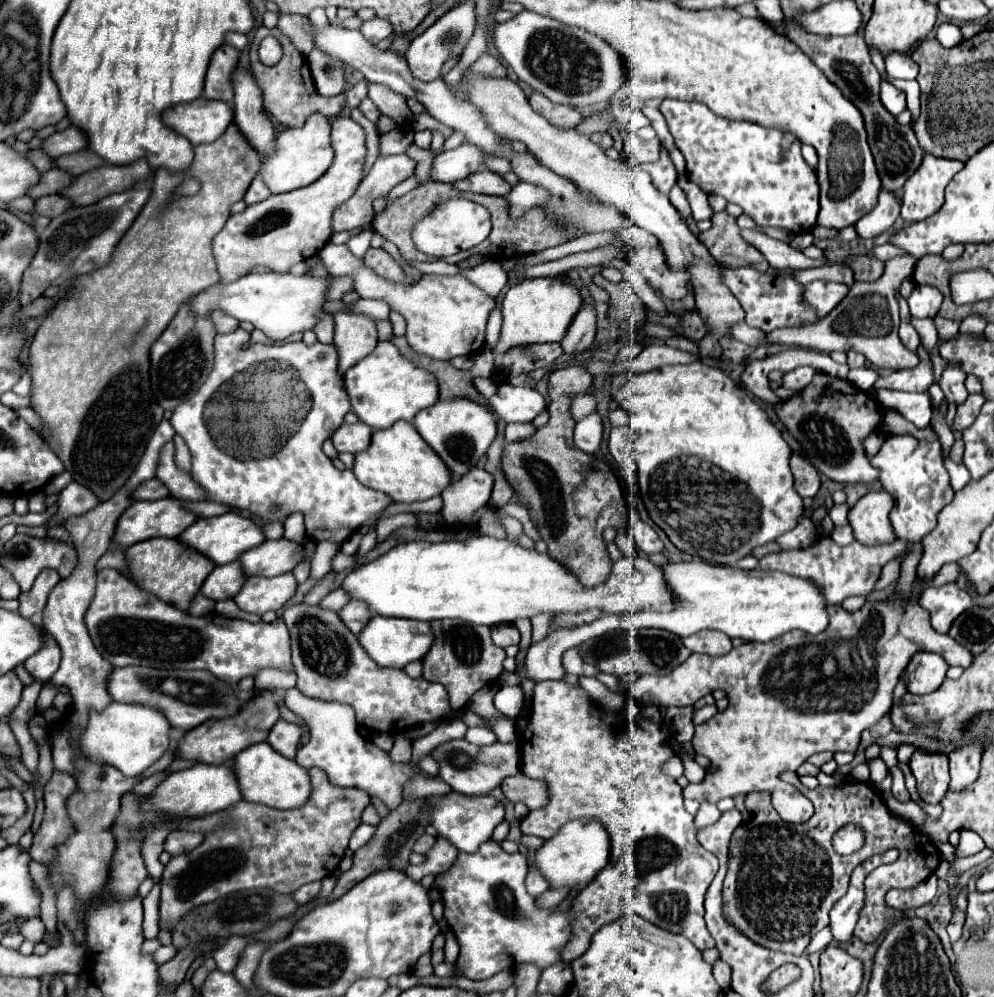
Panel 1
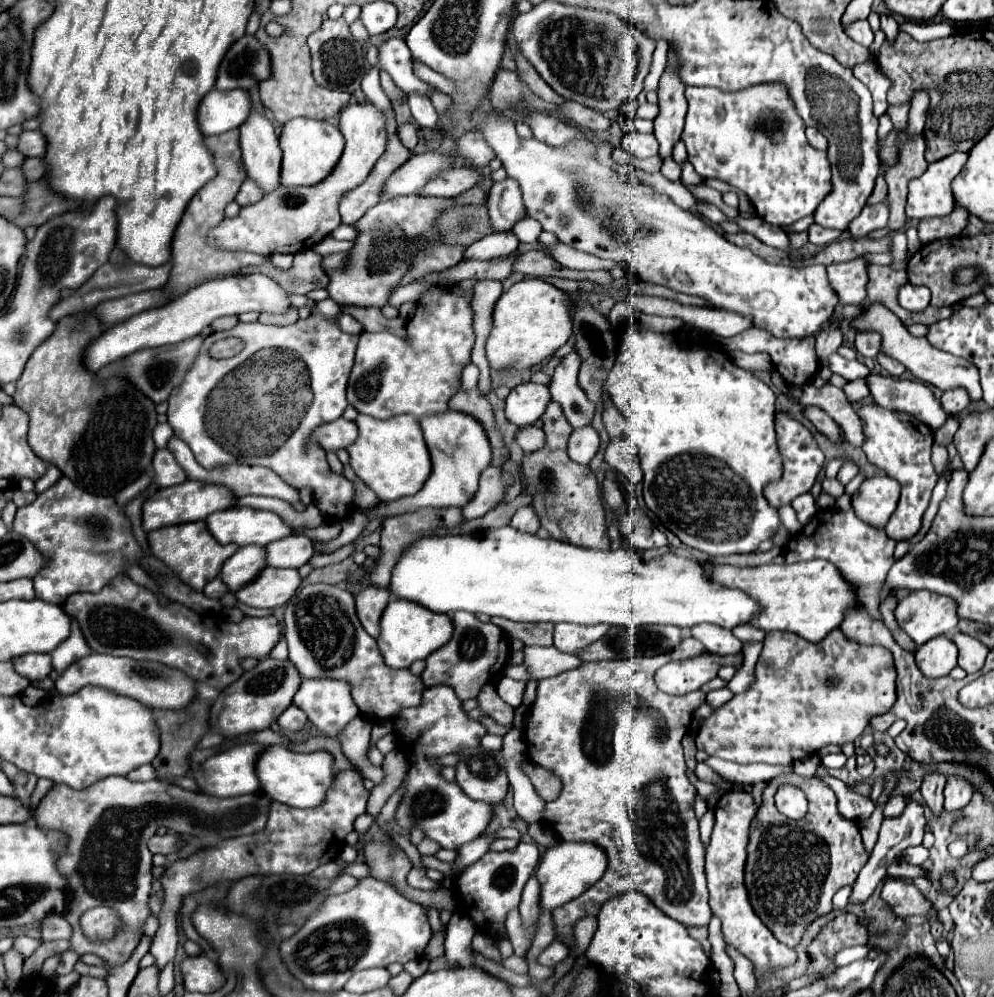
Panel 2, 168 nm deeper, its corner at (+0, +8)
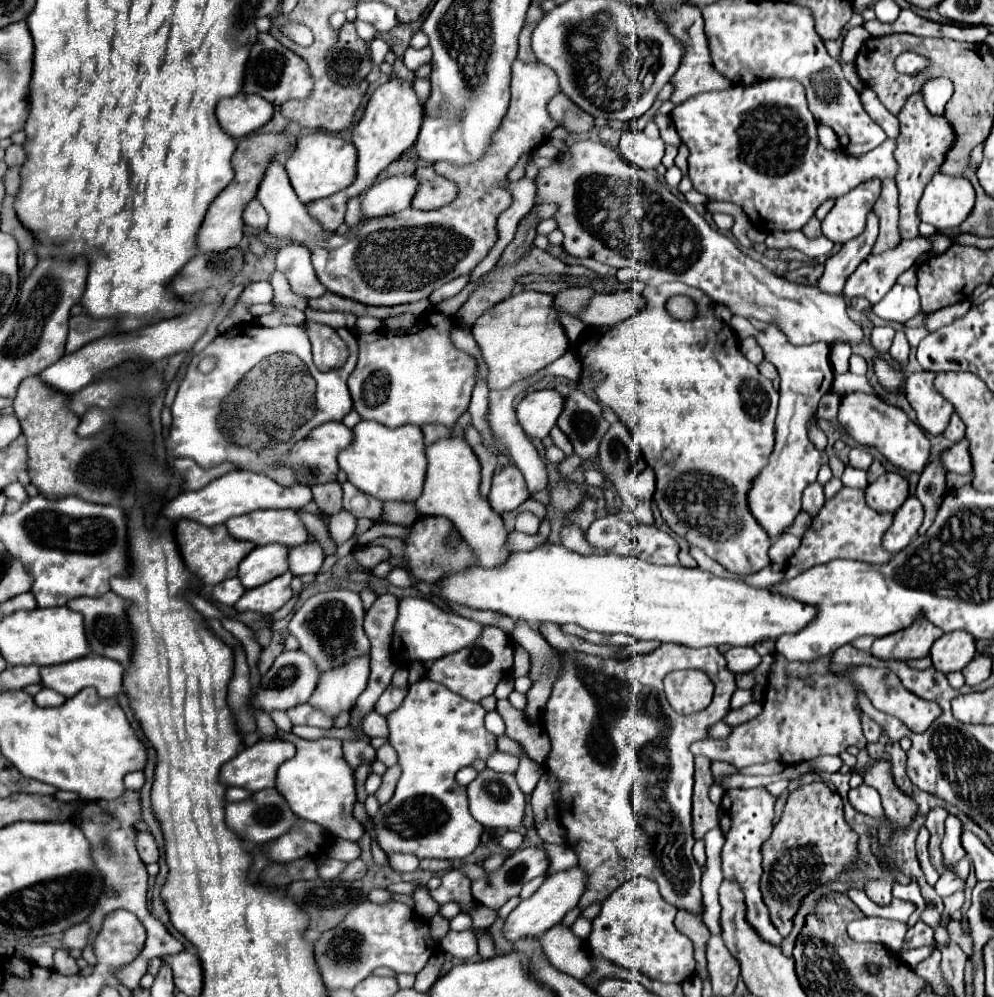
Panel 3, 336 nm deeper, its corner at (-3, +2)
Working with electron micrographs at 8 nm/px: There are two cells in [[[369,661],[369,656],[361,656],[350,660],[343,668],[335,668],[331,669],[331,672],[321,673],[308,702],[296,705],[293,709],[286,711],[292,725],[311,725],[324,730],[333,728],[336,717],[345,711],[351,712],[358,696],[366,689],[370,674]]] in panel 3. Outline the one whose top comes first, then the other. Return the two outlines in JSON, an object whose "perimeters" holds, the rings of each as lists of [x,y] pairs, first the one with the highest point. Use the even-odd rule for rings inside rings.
{"perimeters":[[[[361,656],[350,660],[343,668],[321,673],[307,703],[333,720],[345,711],[351,712],[358,696],[366,689],[369,661],[369,656]]],[[[309,703],[296,705],[293,709],[288,709],[286,713],[288,713],[287,715],[294,726],[311,725],[324,730],[333,728],[333,718],[325,716],[319,709],[312,708],[312,705],[309,705]]]]}

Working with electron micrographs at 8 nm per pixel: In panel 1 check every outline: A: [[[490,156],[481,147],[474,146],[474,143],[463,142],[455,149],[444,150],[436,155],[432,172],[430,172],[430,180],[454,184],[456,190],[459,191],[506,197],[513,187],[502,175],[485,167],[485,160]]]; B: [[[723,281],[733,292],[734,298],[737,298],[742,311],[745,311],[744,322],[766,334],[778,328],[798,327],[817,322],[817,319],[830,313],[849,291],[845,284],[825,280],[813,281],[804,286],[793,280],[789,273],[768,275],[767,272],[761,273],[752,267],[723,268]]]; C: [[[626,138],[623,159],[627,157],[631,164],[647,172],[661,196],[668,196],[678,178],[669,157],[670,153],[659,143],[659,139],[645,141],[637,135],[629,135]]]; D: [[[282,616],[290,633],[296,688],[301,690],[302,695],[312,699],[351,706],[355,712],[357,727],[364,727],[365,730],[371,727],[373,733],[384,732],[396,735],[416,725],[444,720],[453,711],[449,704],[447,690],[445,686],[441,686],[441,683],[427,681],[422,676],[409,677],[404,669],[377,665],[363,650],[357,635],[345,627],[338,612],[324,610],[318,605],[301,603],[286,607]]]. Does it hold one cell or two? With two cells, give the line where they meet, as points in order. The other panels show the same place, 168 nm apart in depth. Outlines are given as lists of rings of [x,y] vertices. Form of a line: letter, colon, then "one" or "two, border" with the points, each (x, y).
A: two, border (485, 167), (469, 174), (453, 183)
B: two, border (804, 286), (803, 301), (820, 316)
C: two, border (663, 147), (656, 160), (637, 165)
D: one

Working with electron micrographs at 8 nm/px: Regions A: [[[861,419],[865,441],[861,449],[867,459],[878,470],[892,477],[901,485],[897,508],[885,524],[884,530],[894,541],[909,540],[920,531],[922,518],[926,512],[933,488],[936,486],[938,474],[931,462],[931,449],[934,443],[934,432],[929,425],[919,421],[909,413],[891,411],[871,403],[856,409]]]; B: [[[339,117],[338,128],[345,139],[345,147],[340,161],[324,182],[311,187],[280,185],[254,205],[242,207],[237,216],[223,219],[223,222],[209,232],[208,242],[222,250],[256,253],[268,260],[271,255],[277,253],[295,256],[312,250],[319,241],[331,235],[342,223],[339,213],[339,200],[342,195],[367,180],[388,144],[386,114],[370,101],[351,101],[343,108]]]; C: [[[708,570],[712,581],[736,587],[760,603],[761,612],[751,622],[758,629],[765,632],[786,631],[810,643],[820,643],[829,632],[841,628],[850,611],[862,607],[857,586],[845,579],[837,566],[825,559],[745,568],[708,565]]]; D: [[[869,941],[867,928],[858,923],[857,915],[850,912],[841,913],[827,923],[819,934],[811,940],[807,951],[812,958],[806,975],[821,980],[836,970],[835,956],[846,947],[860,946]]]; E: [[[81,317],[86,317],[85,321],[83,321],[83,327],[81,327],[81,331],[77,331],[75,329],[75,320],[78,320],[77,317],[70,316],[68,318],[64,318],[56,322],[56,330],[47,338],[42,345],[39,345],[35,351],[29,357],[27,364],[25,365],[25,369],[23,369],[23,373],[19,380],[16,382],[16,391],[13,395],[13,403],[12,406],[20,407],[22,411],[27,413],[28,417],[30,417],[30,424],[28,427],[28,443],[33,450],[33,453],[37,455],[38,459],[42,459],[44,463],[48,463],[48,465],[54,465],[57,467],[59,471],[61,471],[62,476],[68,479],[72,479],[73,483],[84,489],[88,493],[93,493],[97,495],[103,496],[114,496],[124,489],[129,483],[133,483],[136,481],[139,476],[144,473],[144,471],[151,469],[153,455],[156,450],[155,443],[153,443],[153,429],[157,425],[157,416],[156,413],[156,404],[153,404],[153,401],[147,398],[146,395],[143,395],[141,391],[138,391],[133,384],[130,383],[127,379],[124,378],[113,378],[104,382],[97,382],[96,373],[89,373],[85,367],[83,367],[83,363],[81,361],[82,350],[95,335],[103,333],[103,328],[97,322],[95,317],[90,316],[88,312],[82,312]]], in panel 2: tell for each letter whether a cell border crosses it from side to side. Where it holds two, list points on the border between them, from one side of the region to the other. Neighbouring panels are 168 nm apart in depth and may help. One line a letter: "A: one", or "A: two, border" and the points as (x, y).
A: one
B: one
C: one
D: one
E: one

